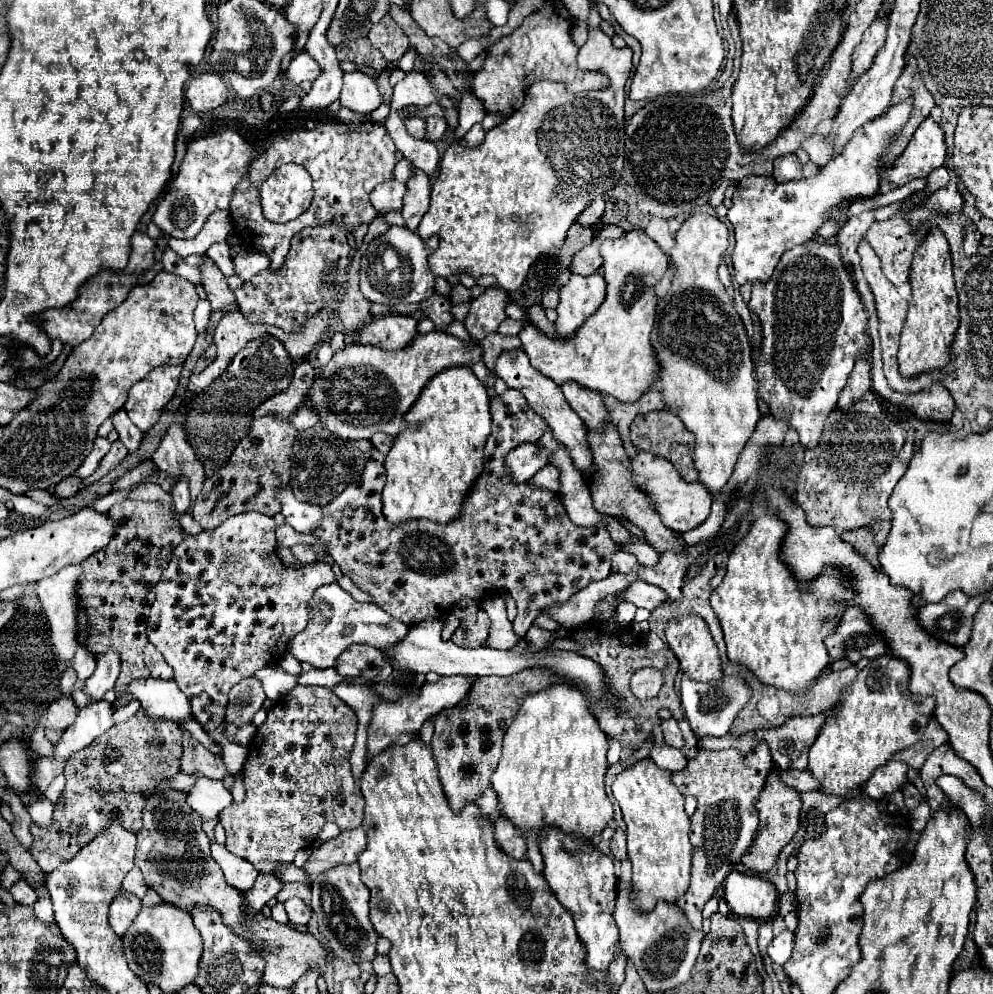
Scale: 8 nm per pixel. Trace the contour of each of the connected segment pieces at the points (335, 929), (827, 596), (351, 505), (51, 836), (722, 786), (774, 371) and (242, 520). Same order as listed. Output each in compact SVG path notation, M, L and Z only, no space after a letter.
M337 864L335 868L319 874L311 882L311 910L317 914L319 930L329 940L329 948L333 954L341 956L349 964L357 964L359 960L373 960L377 932L369 922L369 888L359 878L359 866L353 864Z
M773 512L761 514L751 524L745 538L733 548L729 556L723 588L715 588L711 592L711 608L721 622L727 644L727 656L731 662L747 666L763 684L771 684L775 688L801 694L809 688L811 680L821 676L821 672L827 666L831 666L831 658L827 654L823 640L835 634L841 616L849 608L847 602L851 602L855 594L847 574L835 566L825 568L819 576L813 578L813 582L809 580L809 584L801 584L791 572L791 568L781 560L781 548L787 530L789 530L787 522L783 522Z
M507 390L491 400L493 430L485 446L485 470L475 480L471 490L463 498L461 514L447 524L437 524L431 520L411 520L411 522L387 522L381 512L381 490L385 486L385 468L377 460L367 460L361 478L349 484L333 502L323 508L323 520L313 532L327 548L329 556L347 574L353 584L357 584L365 594L373 598L389 616L405 622L417 624L429 616L447 614L445 608L453 606L461 598L481 600L497 590L507 590L517 606L517 616L513 622L514 632L523 638L533 626L535 618L545 606L555 606L567 602L571 594L579 592L593 580L603 580L611 574L609 558L617 550L617 544L609 538L603 526L581 528L569 522L561 498L555 492L525 486L513 486L503 468L503 458L509 448L523 442L535 442L545 430L545 420L531 410L525 398L517 390Z
M142 708L125 724L113 726L101 740L93 740L87 748L73 752L65 762L65 790L55 804L53 826L31 826L33 844L29 848L33 860L43 872L53 872L63 862L77 856L105 826L109 826L111 812L119 812L119 820L127 830L141 828L141 810L145 796L153 792L155 784L179 772L181 756L181 726L167 718L149 718Z
M759 742L747 756L741 756L735 748L727 750L699 750L695 758L687 760L685 770L673 774L673 784L683 796L697 798L697 810L691 816L691 844L693 866L689 890L677 898L677 906L683 908L693 928L701 928L701 910L705 902L715 894L717 886L735 870L741 856L749 850L753 834L759 826L757 800L765 786L765 780L773 768L773 758L767 742Z
M811 240L785 252L771 280L753 284L749 308L761 318L763 326L763 346L757 364L759 396L763 402L769 404L773 418L785 420L793 430L797 430L801 446L813 448L819 442L829 410L837 406L839 392L843 390L847 376L853 370L855 358L869 348L867 314L861 296L843 266L839 246Z
M243 512L243 514L235 514L231 518L227 518L221 526L217 526L215 530L203 530L201 534L197 536L185 536L183 542L173 550L173 558L167 566L167 570L163 572L159 584L157 584L157 598L151 606L151 614L149 614L149 622L147 622L147 636L149 636L149 642L163 654L163 658L167 660L167 664L173 668L175 672L175 682L177 686L181 688L181 692L189 698L191 702L191 712L195 716L195 720L203 726L203 730L207 734L213 736L215 730L219 730L225 722L225 708L227 708L227 696L229 696L229 690L253 676L255 670L267 666L267 664L275 664L283 658L285 654L285 646L289 642L289 638L293 638L293 634L305 630L307 626L307 620L309 620L309 600L313 598L313 592L323 586L323 584L331 584L335 582L335 574L331 570L329 564L325 562L315 562L311 566L305 566L301 570L295 570L291 566L285 566L277 554L277 540L275 540L275 520L271 516L265 516L261 512Z

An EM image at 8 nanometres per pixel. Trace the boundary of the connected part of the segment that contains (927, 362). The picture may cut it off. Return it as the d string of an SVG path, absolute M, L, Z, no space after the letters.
M935 226L915 248L913 264L909 272L909 282L913 288L913 304L907 310L905 326L899 336L899 370L905 378L933 368L941 368L949 360L953 334L959 326L957 310L957 290L951 274L949 242L945 234Z

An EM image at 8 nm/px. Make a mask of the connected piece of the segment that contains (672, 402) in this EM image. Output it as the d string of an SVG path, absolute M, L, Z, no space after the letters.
M709 214L689 216L677 232L677 244L671 250L671 262L677 266L671 292L657 306L657 326L651 334L651 344L663 366L661 390L665 396L665 408L681 418L681 422L695 434L695 464L699 470L699 480L707 486L711 494L717 494L725 486L737 456L741 454L745 442L751 438L755 424L761 414L757 408L757 392L753 380L751 348L739 314L735 312L733 300L719 280L719 264L729 246L727 226Z

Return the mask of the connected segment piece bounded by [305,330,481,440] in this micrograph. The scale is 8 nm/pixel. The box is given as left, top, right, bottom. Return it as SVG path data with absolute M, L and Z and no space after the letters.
M429 332L429 334L419 334L411 340L411 344L407 344L405 348L399 350L385 350L381 346L345 346L341 350L335 352L335 356L331 358L331 362L319 370L319 374L315 376L307 398L311 402L311 406L317 410L317 424L325 430L329 430L331 434L335 434L337 438L343 440L359 440L365 438L369 440L373 434L384 432L395 436L397 432L401 432L403 426L403 414L413 406L413 402L417 400L421 388L425 386L425 382L429 378L433 378L441 368L449 368L449 366L467 366L469 362L481 360L481 350L479 346L475 346L473 342L463 342L455 336L449 336L445 332Z

